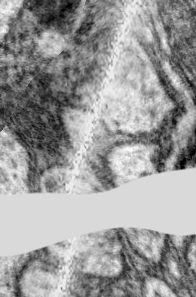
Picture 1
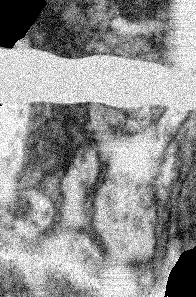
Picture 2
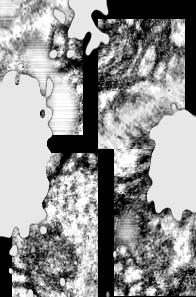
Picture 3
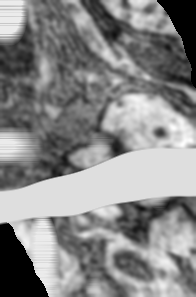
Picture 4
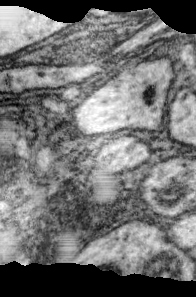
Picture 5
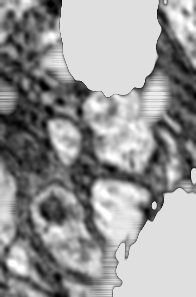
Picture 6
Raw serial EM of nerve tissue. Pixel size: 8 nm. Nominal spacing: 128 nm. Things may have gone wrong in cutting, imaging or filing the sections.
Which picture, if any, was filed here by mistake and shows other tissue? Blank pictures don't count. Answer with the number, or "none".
3

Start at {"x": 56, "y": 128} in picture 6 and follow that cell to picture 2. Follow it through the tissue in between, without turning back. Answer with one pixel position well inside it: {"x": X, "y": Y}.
{"x": 82, "y": 173}

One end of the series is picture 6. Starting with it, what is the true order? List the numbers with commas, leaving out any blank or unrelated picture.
6, 1, 2, 5, 4

